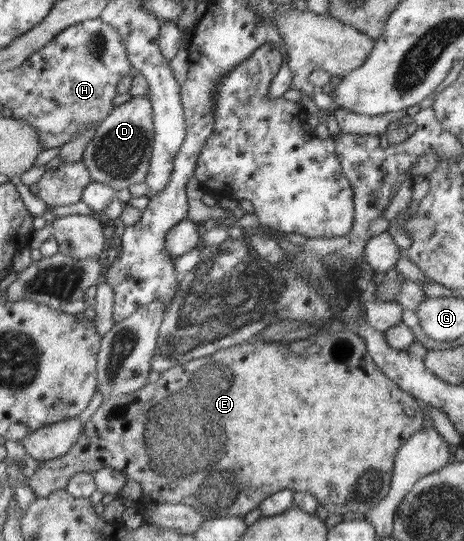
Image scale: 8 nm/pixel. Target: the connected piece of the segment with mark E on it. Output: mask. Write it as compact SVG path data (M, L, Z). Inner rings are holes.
M339 330L320 336L312 335L305 340L280 340L278 342L251 340L247 343L236 344L231 348L214 352L212 356L174 366L160 374L157 382L148 383L144 388L132 394L125 394L118 398L106 398L103 401L98 411L90 417L90 421L84 424L81 435L68 449L68 452L61 457L42 461L34 475L26 479L26 484L34 490L37 497L46 498L54 491L65 489L68 481L78 472L94 473L100 468L108 467L122 472L127 479L140 484L145 500L153 503L182 503L197 510L205 520L220 517L244 518L248 512L258 508L260 502L267 496L284 490L313 494L319 504L324 506L330 514L344 515L347 512L354 512L362 516L387 495L393 476L394 457L400 445L428 424L423 405L388 379L374 365L373 359L367 354L364 339L350 330Z

